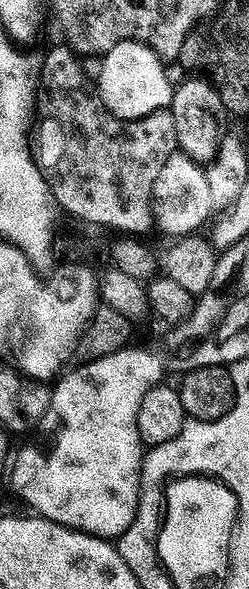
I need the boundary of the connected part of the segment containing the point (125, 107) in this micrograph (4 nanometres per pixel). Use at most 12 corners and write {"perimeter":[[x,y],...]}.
{"perimeter":[[121,40],[102,57],[95,88],[121,120],[172,105],[164,61]]}

